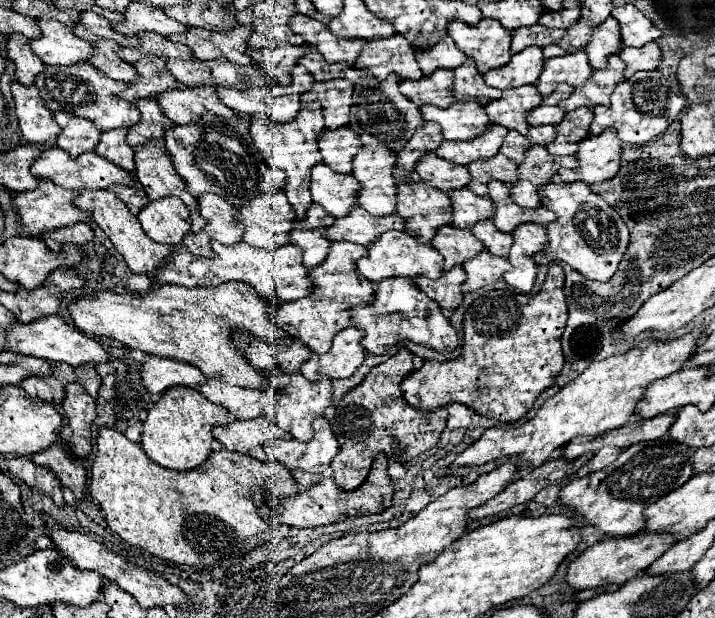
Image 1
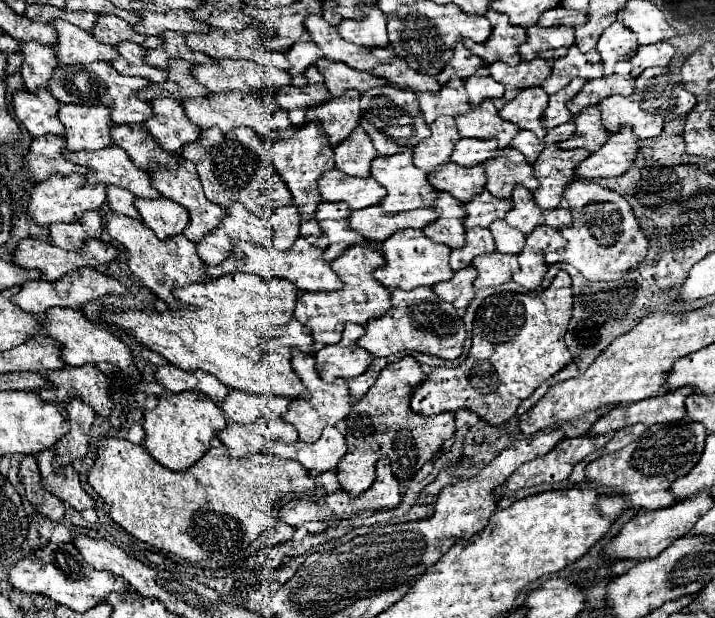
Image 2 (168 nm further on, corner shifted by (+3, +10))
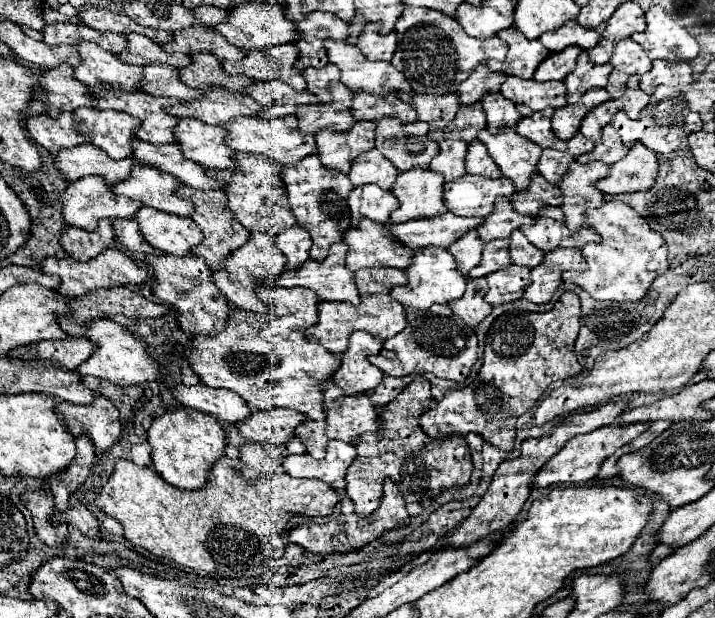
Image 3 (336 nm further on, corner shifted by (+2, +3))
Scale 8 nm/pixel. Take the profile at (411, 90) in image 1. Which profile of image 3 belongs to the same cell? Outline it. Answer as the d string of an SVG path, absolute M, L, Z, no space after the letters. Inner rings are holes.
M480 103L460 105L456 117L444 129L432 129L428 133L428 137L432 141L462 139L462 141L470 143L472 139L476 139L478 131L486 127L484 123L486 123L486 117L484 117L484 111L482 111L482 105Z

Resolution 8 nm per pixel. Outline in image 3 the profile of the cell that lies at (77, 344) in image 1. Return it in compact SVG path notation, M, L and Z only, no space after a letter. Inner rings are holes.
M94 319L84 327L84 335L88 341L94 343L96 351L76 367L78 375L94 375L98 379L108 379L116 385L138 385L144 381L154 381L154 377L160 375L160 367L152 361L152 357L146 353L146 347L140 339L136 339L128 329L122 325L110 321L110 319Z

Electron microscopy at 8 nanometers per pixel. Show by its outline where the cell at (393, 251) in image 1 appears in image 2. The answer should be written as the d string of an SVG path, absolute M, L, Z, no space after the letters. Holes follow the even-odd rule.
M403 230L381 242L383 256L387 260L385 266L381 266L375 272L375 280L379 280L385 288L401 288L401 290L413 290L419 286L429 286L437 282L445 282L453 278L453 268L449 268L449 252L451 248L439 242L429 240L423 230Z

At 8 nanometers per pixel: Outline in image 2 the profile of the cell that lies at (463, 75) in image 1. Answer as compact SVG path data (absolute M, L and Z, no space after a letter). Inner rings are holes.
M487 66L479 68L475 76L467 78L465 80L465 90L469 94L469 100L473 106L481 104L481 100L491 100L491 98L503 98L503 92L505 92L505 86L503 84L497 84L491 76L489 76L489 70Z

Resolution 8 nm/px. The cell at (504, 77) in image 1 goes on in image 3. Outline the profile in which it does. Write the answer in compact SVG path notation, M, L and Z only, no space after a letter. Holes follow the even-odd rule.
M508 75L500 87L500 93L514 103L528 105L532 111L540 111L546 107L562 107L566 103L566 87L562 81L538 83L534 79L518 79Z

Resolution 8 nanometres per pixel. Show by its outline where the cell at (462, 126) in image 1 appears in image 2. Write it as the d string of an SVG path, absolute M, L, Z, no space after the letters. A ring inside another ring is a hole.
M485 100L481 106L473 106L469 114L457 116L457 128L463 138L483 138L491 140L495 138L499 142L499 150L513 148L513 136L521 130L517 124L501 120L497 114L497 108L491 100Z

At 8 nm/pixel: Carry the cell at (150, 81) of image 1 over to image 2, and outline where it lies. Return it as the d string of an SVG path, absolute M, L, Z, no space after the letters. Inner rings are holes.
M173 60L167 68L169 78L167 82L153 84L151 88L145 88L139 92L141 100L157 100L157 98L197 98L197 96L207 96L209 90L197 82L197 78L191 74L191 64L187 60Z

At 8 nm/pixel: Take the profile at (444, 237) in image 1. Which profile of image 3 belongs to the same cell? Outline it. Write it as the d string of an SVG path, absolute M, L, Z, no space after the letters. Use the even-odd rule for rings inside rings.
M494 239L484 243L484 251L482 251L482 261L480 265L476 265L470 271L470 279L474 277L484 277L492 271L498 271L502 267L510 265L510 257L508 257L508 239Z

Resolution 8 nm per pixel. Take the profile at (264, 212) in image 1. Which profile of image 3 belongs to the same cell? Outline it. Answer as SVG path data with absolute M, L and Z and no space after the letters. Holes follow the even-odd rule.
M296 223L294 227L284 229L276 237L276 245L286 255L286 267L294 269L294 267L300 267L308 259L312 239L310 239L310 233L302 225Z

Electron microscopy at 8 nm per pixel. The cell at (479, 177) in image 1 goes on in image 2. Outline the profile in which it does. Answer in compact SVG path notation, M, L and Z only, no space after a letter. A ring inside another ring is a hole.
M515 148L499 150L499 156L485 162L487 190L497 198L511 198L515 186L525 186L529 190L537 188L537 178L533 168L527 164L525 156Z

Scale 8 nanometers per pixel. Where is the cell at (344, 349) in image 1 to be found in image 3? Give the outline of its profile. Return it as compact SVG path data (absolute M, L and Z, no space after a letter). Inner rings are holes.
M354 331L350 345L340 357L340 367L332 375L332 381L344 393L366 393L382 381L382 371L368 361L368 355L390 355L382 351L382 341L368 333Z

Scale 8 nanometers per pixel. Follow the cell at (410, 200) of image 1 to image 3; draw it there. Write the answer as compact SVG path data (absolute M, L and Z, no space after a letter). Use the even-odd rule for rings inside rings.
M470 229L468 233L464 233L460 239L456 239L456 241L448 247L448 253L454 255L460 273L462 273L464 277L468 277L470 267L476 267L476 265L480 263L482 241L478 239L478 233L476 233L474 229Z

